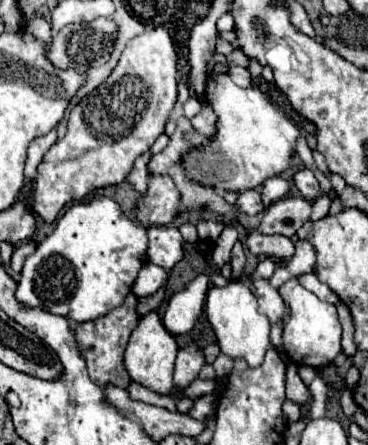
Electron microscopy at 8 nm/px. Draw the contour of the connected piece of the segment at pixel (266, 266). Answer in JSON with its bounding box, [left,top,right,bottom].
[254,256,276,278]

